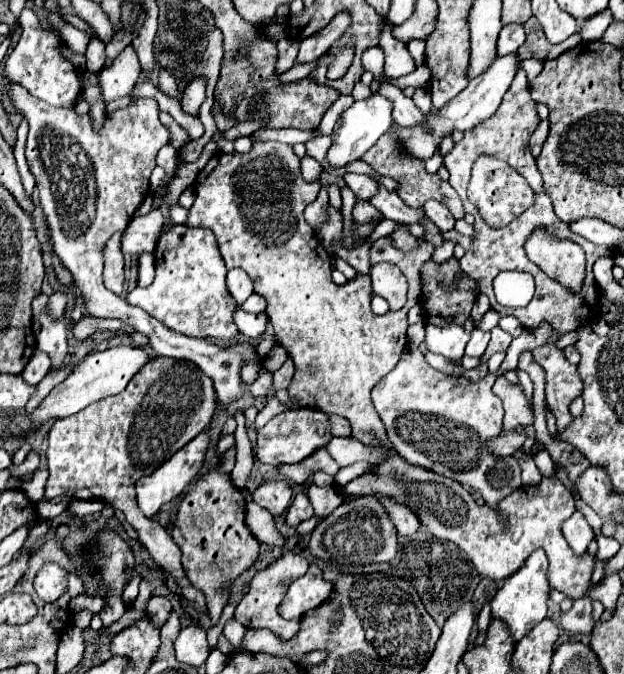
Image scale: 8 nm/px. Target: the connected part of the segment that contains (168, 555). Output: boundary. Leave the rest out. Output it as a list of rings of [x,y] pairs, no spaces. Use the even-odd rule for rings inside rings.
[[[170,357],[150,359],[136,373],[136,377],[132,377],[128,387],[120,395],[100,399],[96,403],[90,403],[86,409],[78,411],[76,415],[72,415],[68,419],[54,421],[54,425],[50,429],[50,447],[48,447],[50,477],[48,477],[44,497],[42,497],[44,501],[52,501],[62,493],[72,491],[76,495],[76,499],[80,499],[80,501],[106,501],[116,511],[122,511],[126,515],[128,523],[138,531],[140,541],[146,545],[146,549],[152,555],[152,559],[156,561],[156,565],[174,577],[174,581],[180,589],[180,595],[201,612],[208,610],[205,595],[198,589],[194,589],[192,583],[186,579],[186,573],[180,563],[180,547],[172,541],[170,533],[162,525],[158,525],[158,521],[152,521],[142,515],[142,511],[138,509],[136,497],[134,497],[134,485],[140,477],[150,475],[156,467],[160,467],[166,459],[170,459],[176,451],[180,451],[186,443],[190,443],[196,435],[200,435],[206,429],[206,425],[212,419],[214,407],[216,407],[214,397],[216,397],[216,393],[212,387],[212,379],[208,379],[194,363],[178,361],[178,359],[170,359]]]

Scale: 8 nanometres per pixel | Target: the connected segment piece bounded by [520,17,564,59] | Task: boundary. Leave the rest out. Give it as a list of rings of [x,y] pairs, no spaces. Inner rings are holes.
[[[530,17],[524,23],[524,29],[526,29],[526,41],[524,41],[524,47],[520,47],[520,57],[524,57],[524,59],[530,59],[530,57],[554,59],[560,53],[564,53],[564,43],[560,43],[560,45],[548,43],[536,17]]]

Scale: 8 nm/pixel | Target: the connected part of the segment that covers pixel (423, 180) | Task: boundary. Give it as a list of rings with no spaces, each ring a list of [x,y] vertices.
[[[390,127],[378,141],[374,147],[370,147],[366,151],[366,155],[362,155],[362,161],[366,161],[378,175],[384,175],[384,177],[390,177],[394,181],[398,181],[398,197],[408,205],[408,207],[422,207],[428,199],[436,199],[440,203],[444,203],[450,213],[456,217],[456,219],[464,219],[464,207],[462,207],[462,201],[458,197],[458,193],[454,191],[454,187],[448,183],[448,181],[442,181],[438,175],[430,175],[426,169],[424,169],[424,163],[420,159],[412,159],[412,155],[408,155],[404,151],[404,147],[400,145],[398,141],[398,135],[396,135],[396,127]]]

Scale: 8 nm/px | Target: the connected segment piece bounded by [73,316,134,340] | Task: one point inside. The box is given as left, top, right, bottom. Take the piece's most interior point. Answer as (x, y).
(85, 327)

